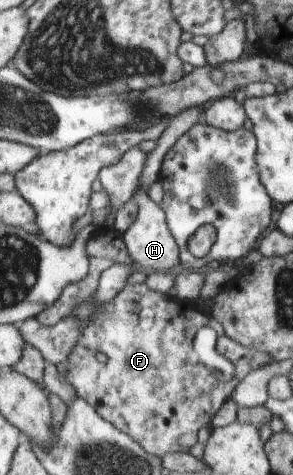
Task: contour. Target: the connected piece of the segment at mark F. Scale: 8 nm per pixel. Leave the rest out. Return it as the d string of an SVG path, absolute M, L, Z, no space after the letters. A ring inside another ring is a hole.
M146 283L125 285L106 305L96 305L91 297L78 306L71 316L88 323L68 355L69 371L64 375L68 383L75 389L77 397L86 399L86 403L92 404L114 427L132 436L147 452L161 458L166 454L189 452L197 442L198 431L206 423L211 423L220 407L232 397L238 383L251 371L275 361L267 352L244 346L227 336L221 321L214 319L209 311L205 312L192 300L175 299L152 291ZM201 327L211 327L217 331L216 351L234 365L234 377L230 381L219 381L206 365L195 362L192 344ZM100 352L107 355L107 363L98 361L97 353Z

